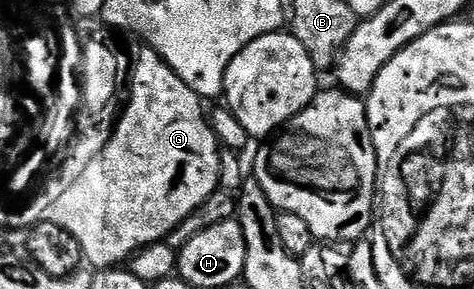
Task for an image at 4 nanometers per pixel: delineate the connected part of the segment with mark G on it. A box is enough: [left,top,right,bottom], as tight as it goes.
[45,46,221,270]

